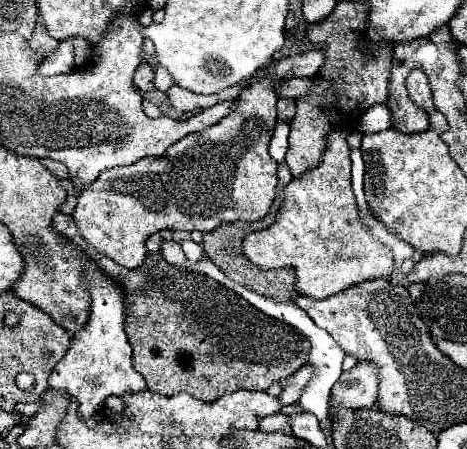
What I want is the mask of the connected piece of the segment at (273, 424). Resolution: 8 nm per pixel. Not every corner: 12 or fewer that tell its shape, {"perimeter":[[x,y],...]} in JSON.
{"perimeter":[[271,415],[259,423],[261,431],[283,431],[291,433],[285,427],[285,415]]}

